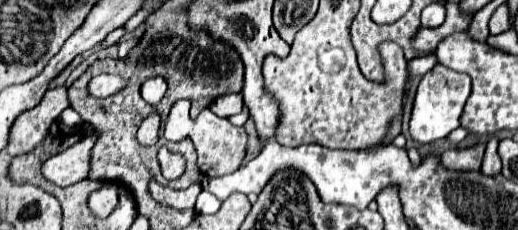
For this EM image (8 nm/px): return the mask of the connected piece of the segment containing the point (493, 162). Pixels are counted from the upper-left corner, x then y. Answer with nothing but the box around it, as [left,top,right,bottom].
[482,138,502,176]

